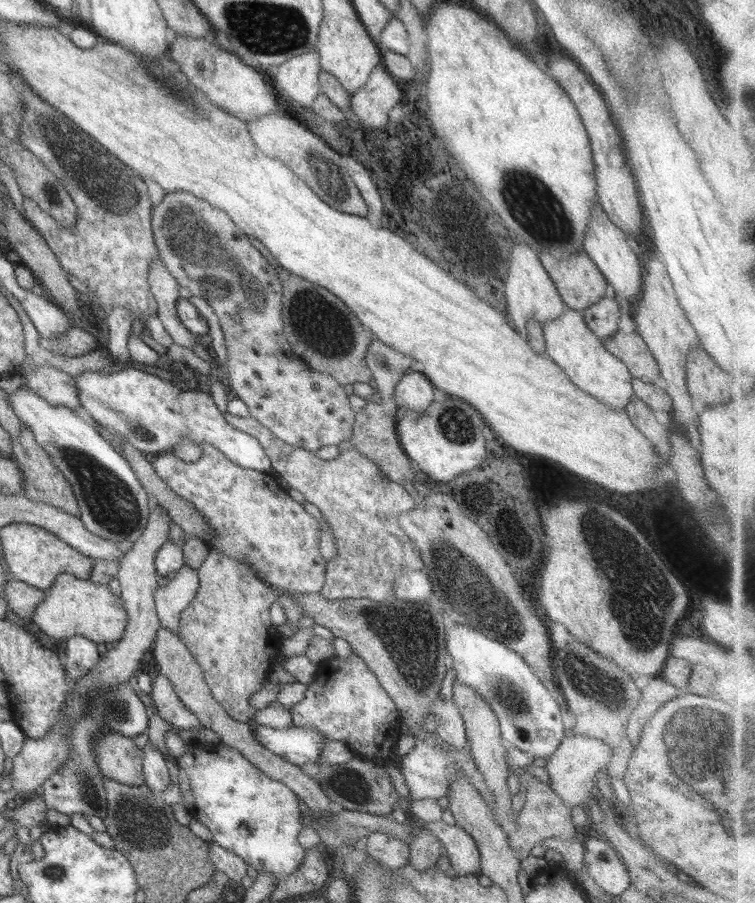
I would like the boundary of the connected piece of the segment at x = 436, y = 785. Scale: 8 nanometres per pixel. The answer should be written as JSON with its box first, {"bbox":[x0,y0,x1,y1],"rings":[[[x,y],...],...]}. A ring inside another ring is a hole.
{"bbox":[398,740,496,809],"rings":[[[418,740],[414,749],[410,750],[408,754],[401,756],[398,765],[408,785],[410,800],[412,801],[424,800],[425,798],[438,800],[439,798],[446,797],[450,780],[452,780],[454,775],[458,778],[458,776],[462,774],[462,776],[466,776],[466,778],[470,780],[470,784],[480,792],[480,796],[484,798],[486,804],[488,804],[491,809],[496,808],[496,793],[486,785],[484,773],[476,767],[474,757],[472,757],[468,746],[460,749],[455,748],[453,752],[450,752],[446,751],[446,749],[442,749],[442,747]]]}

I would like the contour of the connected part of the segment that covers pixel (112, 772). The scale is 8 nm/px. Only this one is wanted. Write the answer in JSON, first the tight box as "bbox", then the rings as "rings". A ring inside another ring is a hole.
{"bbox":[92,732,145,787],"rings":[[[102,732],[92,743],[94,759],[106,779],[133,787],[145,784],[142,768],[144,750],[138,748],[134,737],[128,738],[118,732]]]}

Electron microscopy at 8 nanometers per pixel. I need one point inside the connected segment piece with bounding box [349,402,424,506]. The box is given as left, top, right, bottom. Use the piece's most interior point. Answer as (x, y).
(374, 435)

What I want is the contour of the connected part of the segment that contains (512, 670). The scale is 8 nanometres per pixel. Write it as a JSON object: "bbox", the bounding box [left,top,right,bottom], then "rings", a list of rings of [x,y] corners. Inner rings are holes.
{"bbox":[448,624,568,759],"rings":[[[456,624],[448,632],[448,652],[454,660],[452,666],[458,672],[456,680],[472,687],[490,704],[498,717],[501,736],[532,758],[549,759],[564,738],[568,720],[561,706],[552,698],[530,666],[506,644],[490,640],[472,626]]]}

